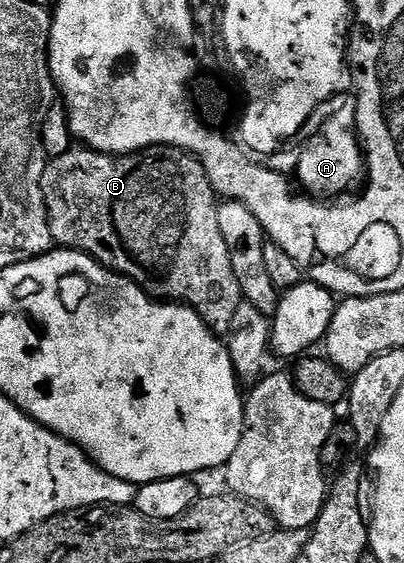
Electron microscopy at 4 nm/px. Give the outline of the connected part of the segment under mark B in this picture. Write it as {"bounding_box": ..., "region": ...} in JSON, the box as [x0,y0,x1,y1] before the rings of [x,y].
{"bounding_box":[41,145,245,337],"region":[[[72,145],[65,153],[48,158],[47,167],[41,177],[41,189],[51,238],[60,248],[91,255],[102,267],[107,267],[118,275],[133,280],[140,289],[146,291],[156,301],[181,303],[185,307],[193,308],[201,317],[201,321],[205,321],[207,328],[220,337],[226,336],[227,330],[233,325],[237,305],[241,305],[245,300],[243,290],[237,285],[237,277],[233,273],[233,261],[229,261],[229,248],[225,246],[225,237],[221,237],[221,228],[217,222],[217,196],[198,159],[194,159],[180,147],[148,147],[125,155],[108,155],[105,151],[97,151],[86,145]]]}

